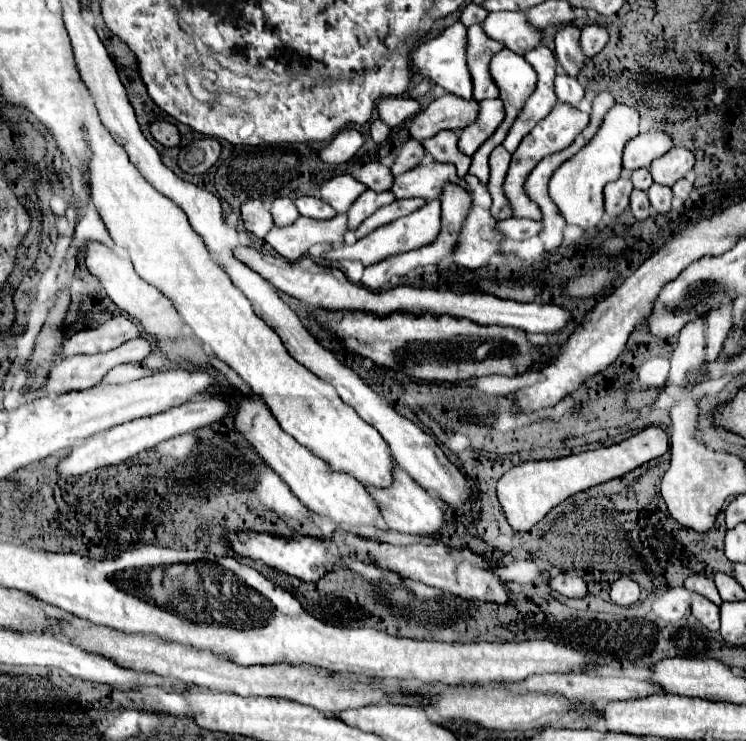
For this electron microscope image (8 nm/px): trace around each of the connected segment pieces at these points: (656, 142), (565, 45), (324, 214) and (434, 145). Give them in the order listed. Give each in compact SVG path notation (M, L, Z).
M661 130L641 132L637 138L627 142L623 152L623 168L633 172L637 168L649 168L655 158L661 158L671 148L671 138Z
M573 24L563 26L557 36L555 36L555 56L557 62L563 66L565 74L569 76L577 76L581 72L581 68L591 60L583 54L581 44L579 44L579 28L575 28Z
M301 196L295 200L295 206L299 210L301 216L307 216L307 218L319 218L319 220L327 220L327 218L333 218L337 212L325 204L323 200L319 198L313 198L313 196Z
M441 130L439 134L435 134L433 138L423 140L425 150L437 160L437 162L451 162L457 166L457 176L465 176L469 166L471 166L471 158L465 156L459 148L457 148L459 136L451 130Z

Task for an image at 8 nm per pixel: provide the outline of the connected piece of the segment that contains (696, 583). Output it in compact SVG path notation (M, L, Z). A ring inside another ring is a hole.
M703 574L689 576L689 578L685 580L685 588L691 590L691 592L701 594L701 596L705 596L705 598L709 598L711 602L715 602L715 606L721 606L721 602L723 602L721 596L719 596L719 592L717 592L717 588L715 588L715 582L709 580L709 578L705 578Z

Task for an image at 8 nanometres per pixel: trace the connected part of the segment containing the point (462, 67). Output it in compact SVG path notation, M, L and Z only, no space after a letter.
M455 22L439 38L421 44L413 52L413 64L419 70L427 72L429 80L435 82L437 86L445 88L447 92L457 94L461 98L471 98L471 94L473 94L473 80L471 80L471 74L469 74L469 68L467 68L465 48L467 48L467 28L461 22Z

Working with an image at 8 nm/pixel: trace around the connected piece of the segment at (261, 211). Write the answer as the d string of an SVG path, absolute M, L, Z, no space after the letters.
M249 200L241 204L241 218L247 228L257 238L265 238L265 234L273 228L273 218L261 200Z

